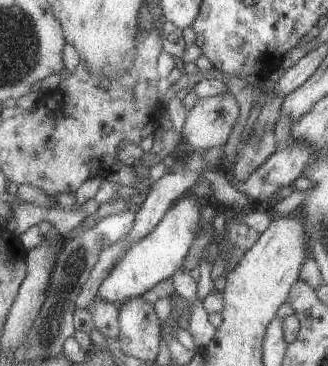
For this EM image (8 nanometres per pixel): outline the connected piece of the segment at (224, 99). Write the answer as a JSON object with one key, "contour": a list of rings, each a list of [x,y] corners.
{"contour":[[[229,92],[210,98],[199,98],[193,108],[186,113],[184,126],[180,136],[187,144],[189,152],[219,147],[225,144],[232,127],[238,117],[239,108],[236,100]]]}

